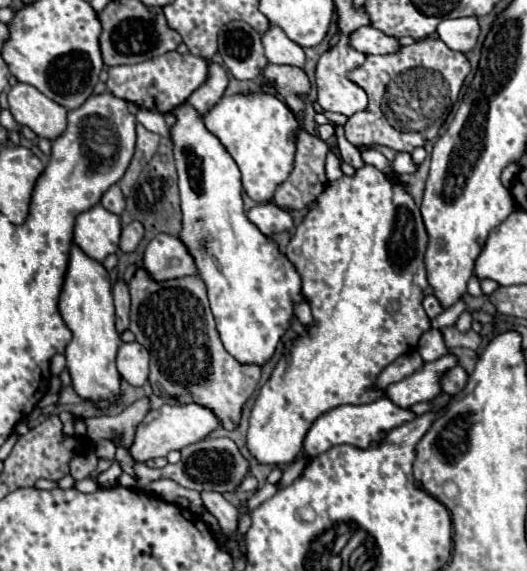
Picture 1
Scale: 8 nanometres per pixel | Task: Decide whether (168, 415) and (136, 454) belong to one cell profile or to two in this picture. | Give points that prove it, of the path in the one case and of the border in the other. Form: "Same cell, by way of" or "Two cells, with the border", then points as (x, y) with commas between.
Same cell, by way of (136, 453)

